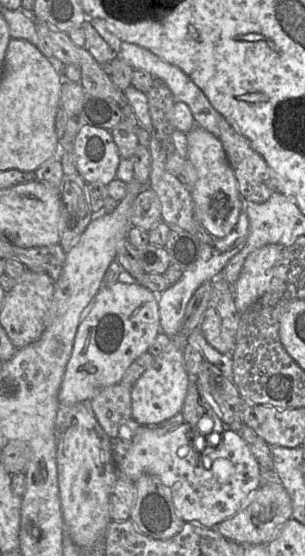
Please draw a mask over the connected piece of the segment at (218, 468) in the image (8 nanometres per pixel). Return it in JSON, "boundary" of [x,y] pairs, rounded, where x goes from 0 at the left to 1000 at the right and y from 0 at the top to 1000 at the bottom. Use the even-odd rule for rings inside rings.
{"boundary":[[[600,761],[577,772],[557,773],[534,781],[515,781],[508,777],[505,768],[452,764],[433,779],[426,781],[423,791],[407,791],[403,786],[393,786],[393,772],[390,784],[380,788],[367,788],[367,815],[370,815],[370,829],[380,838],[384,849],[390,856],[410,858],[436,867],[452,863],[466,854],[495,853],[515,856],[534,872],[557,885],[561,899],[580,926],[603,935],[607,939],[623,939],[630,942],[662,944],[675,950],[708,950],[708,946],[731,939],[734,935],[761,930],[774,924],[820,897],[820,894],[836,887],[836,881],[846,879],[859,871],[859,842],[852,840],[846,829],[833,822],[810,797],[764,773],[741,770],[725,779],[725,793],[708,804],[679,802],[666,811],[643,809],[626,793],[620,791],[620,763]]]}

